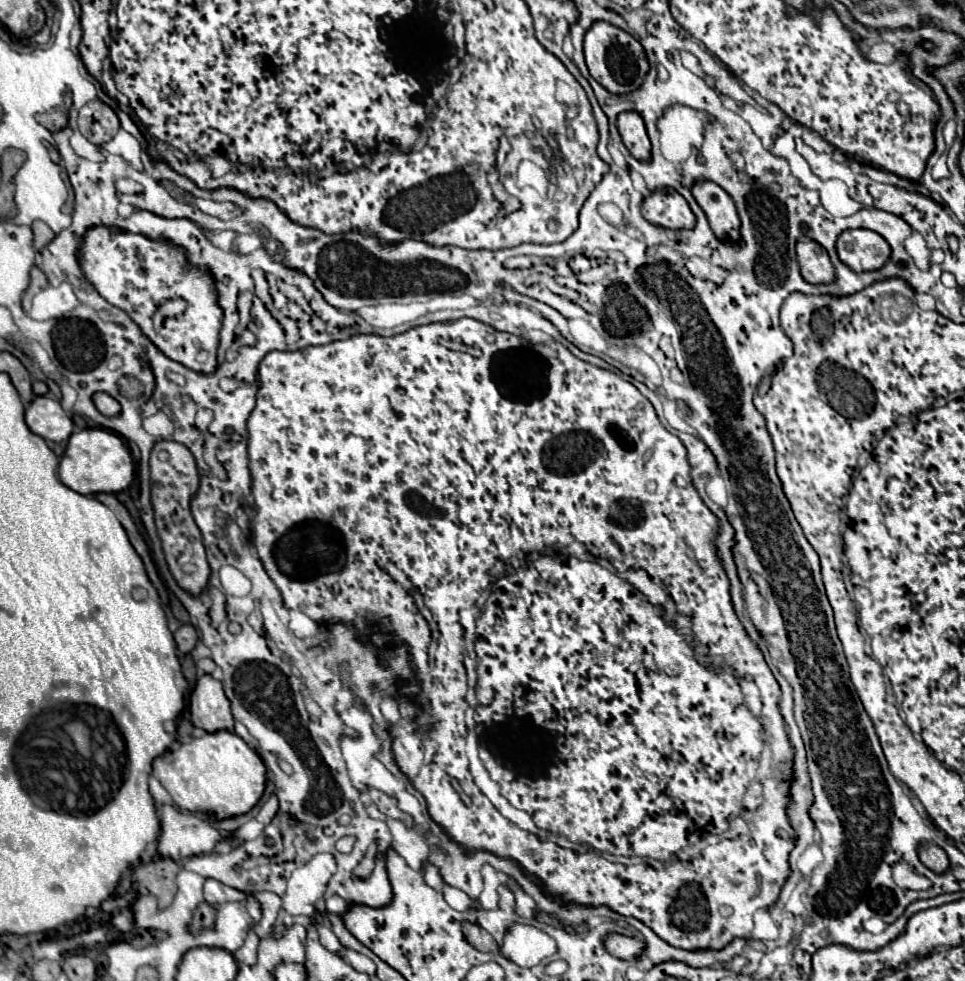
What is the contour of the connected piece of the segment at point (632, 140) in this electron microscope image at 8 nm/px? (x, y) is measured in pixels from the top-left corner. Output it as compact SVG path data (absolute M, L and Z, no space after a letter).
M625 111L617 117L617 129L623 137L625 147L631 151L637 159L649 159L651 155L651 143L643 125L643 119L635 111Z

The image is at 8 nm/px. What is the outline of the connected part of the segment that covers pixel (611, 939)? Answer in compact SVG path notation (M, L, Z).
M611 933L605 939L605 947L611 955L615 955L619 959L625 959L625 961L633 961L643 953L645 943L639 941L639 939L631 939L631 937L625 937L625 935Z

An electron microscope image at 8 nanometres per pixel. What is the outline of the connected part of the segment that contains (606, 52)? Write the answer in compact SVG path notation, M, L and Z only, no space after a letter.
M595 21L587 29L583 47L585 47L585 59L587 59L591 77L595 81L599 81L611 93L621 95L621 93L629 93L629 91L637 89L649 71L645 49L641 47L641 43L635 41L635 37L631 37L631 33L611 25L607 21Z

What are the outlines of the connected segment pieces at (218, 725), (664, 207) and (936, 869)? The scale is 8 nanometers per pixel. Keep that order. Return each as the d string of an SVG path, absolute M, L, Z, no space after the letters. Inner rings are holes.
M203 675L197 679L197 685L191 693L191 721L195 727L205 729L209 733L215 731L233 731L233 713L231 703L227 701L221 681L213 679L211 675Z
M655 189L645 195L641 205L643 217L661 227L669 229L691 229L695 225L695 215L687 201L675 193L675 189Z
M921 847L919 849L919 859L925 867L929 867L933 873L945 873L949 869L949 857L943 853L941 847Z

